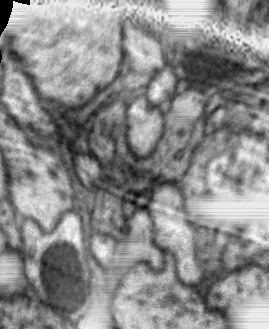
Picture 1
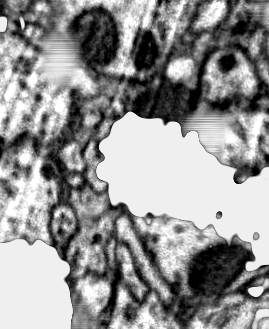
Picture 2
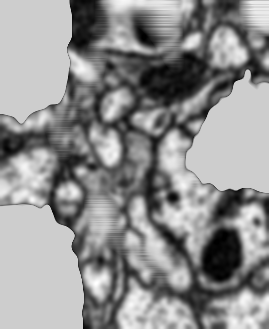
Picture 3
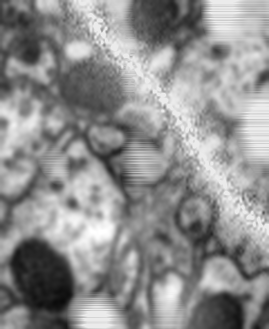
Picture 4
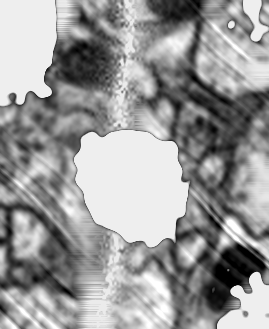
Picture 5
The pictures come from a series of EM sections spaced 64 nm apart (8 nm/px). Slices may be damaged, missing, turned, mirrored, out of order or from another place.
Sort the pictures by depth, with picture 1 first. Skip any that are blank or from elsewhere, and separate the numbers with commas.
1, 5, 3, 2, 4

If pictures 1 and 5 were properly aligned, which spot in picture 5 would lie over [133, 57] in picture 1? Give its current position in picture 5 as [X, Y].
[181, 58]

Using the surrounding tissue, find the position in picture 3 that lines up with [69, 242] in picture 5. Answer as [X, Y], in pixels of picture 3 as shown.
[208, 237]

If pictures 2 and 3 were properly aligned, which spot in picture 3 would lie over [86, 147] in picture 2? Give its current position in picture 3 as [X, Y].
[89, 126]

